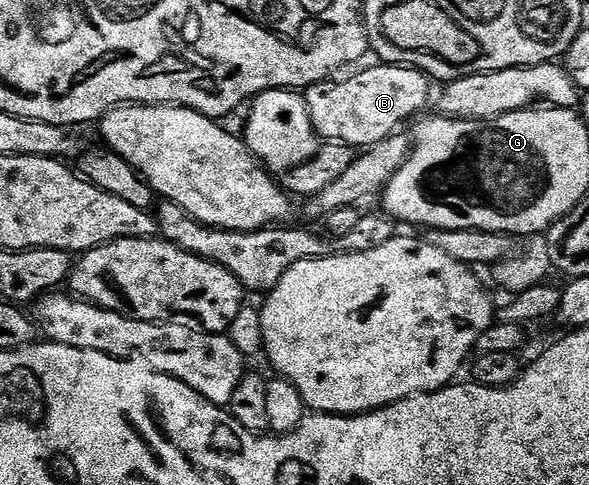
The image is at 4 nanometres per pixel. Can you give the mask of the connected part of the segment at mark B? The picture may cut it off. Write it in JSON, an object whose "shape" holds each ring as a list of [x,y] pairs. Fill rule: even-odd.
{"shape":[[[374,63],[363,73],[354,73],[343,81],[338,80],[327,79],[304,90],[308,115],[323,142],[339,141],[355,147],[380,143],[399,132],[409,117],[417,118],[423,112],[421,109],[430,97],[432,86],[431,78],[419,69],[385,63]]]}

